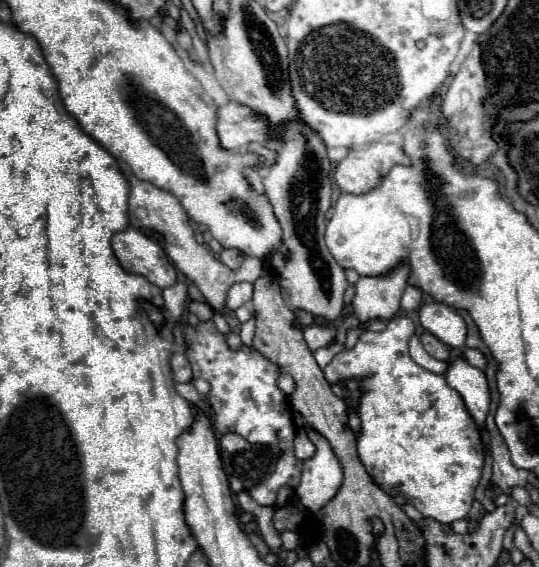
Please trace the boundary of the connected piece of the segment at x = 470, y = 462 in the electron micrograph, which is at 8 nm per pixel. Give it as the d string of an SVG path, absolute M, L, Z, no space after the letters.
M408 317L390 319L384 331L364 331L352 349L344 349L330 361L324 369L324 377L330 383L348 379L356 379L360 383L360 433L356 435L356 443L358 457L374 483L392 497L402 495L424 517L450 525L456 519L464 519L474 503L474 491L484 465L484 449L480 429L468 413L460 393L448 387L444 375L426 371L408 355L408 339L412 333L414 325Z

